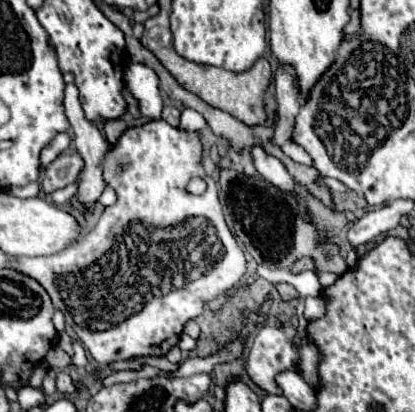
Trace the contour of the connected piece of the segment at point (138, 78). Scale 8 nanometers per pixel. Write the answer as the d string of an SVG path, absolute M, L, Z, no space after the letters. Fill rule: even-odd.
M132 63L124 73L124 83L140 101L142 115L146 119L160 119L164 103L158 89L156 73L150 67L144 67L142 63Z

